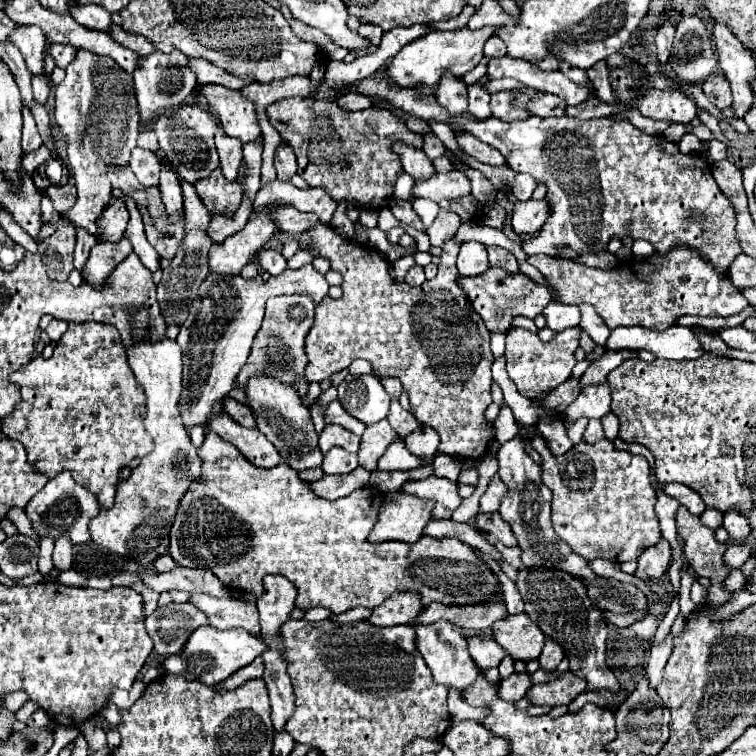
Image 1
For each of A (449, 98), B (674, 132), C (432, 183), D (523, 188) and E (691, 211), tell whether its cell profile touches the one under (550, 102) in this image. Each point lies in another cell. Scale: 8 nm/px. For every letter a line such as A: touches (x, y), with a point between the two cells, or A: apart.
A: apart
B: apart
C: apart
D: apart
E: touches (547, 117)

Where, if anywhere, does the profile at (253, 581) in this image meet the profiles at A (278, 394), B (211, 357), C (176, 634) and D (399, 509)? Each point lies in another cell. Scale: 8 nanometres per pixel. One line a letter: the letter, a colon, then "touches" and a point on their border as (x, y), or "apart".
A: touches (289, 466)
B: touches (210, 410)
C: apart
D: touches (387, 540)

